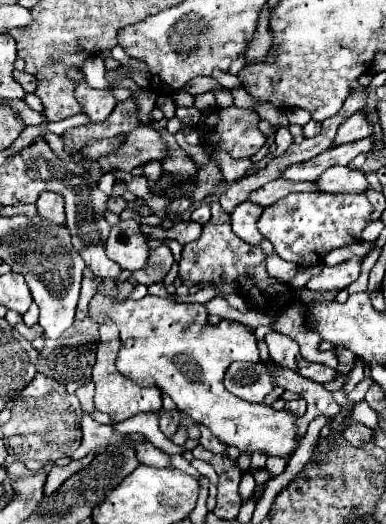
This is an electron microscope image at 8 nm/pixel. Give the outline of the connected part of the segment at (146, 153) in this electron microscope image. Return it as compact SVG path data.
M137 126L127 134L125 144L114 153L98 160L105 174L111 168L121 168L123 172L131 172L135 166L143 166L149 160L161 160L165 156L165 144L157 130L149 126Z

